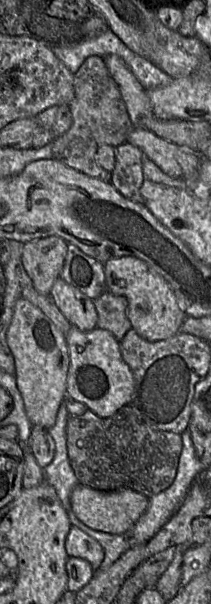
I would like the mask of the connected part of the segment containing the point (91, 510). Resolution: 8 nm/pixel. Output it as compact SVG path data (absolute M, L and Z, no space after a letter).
M78 484L71 492L70 502L75 516L87 527L109 534L121 534L143 515L149 498L130 489L100 491Z

